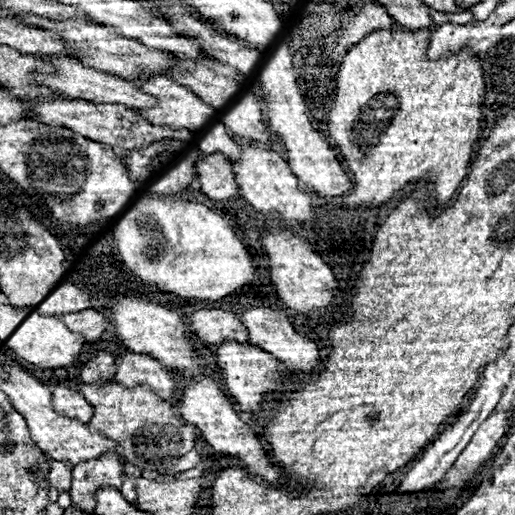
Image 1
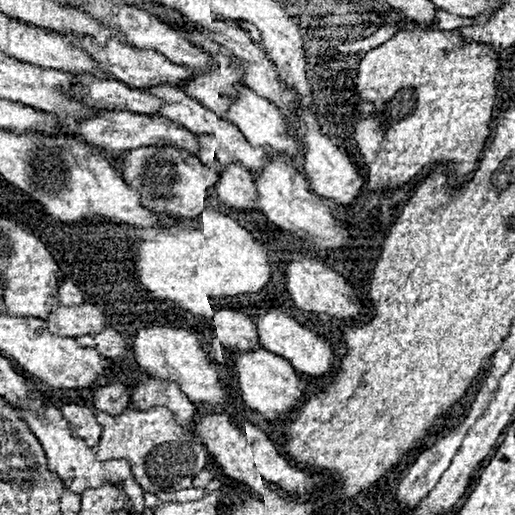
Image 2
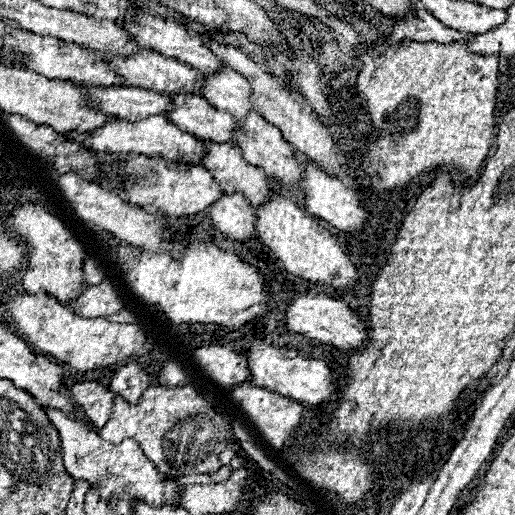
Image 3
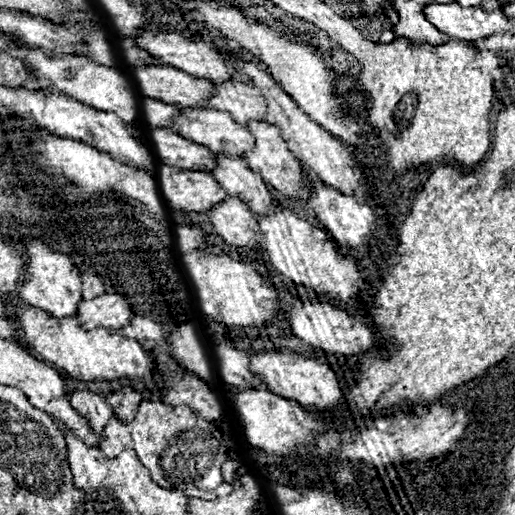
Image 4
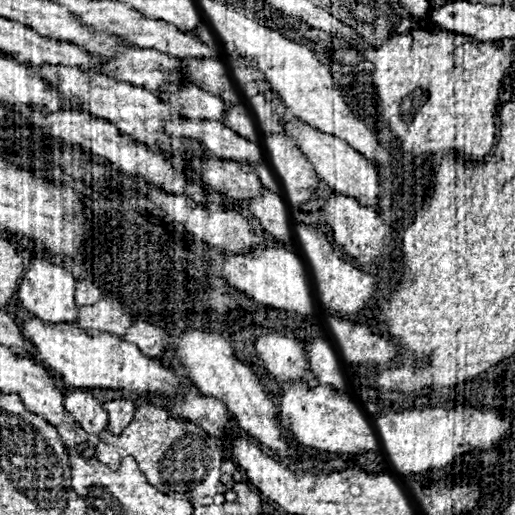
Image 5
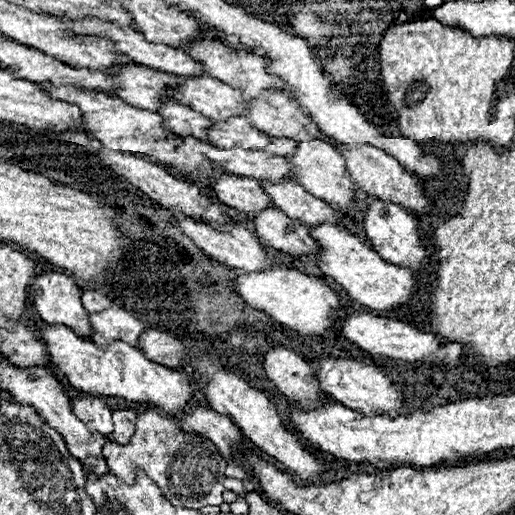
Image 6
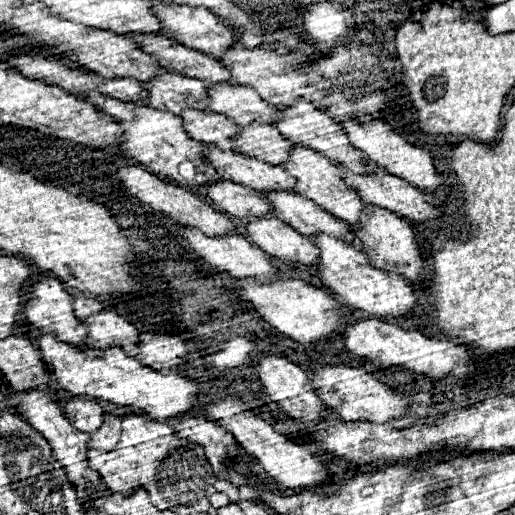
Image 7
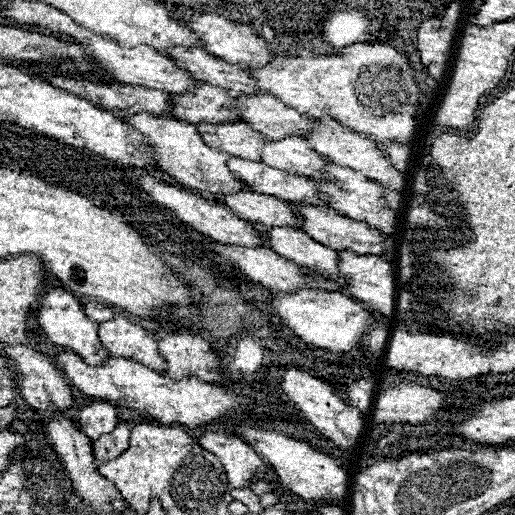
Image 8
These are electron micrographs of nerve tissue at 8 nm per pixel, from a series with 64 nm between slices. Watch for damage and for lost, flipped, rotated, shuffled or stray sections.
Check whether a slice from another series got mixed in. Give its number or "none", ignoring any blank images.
none

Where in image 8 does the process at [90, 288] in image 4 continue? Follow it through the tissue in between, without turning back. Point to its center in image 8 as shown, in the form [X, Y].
[97, 312]

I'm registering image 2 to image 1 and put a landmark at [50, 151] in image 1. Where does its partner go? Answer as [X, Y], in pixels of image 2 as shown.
[42, 153]

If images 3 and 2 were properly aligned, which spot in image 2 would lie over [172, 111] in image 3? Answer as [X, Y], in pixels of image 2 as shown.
[181, 116]

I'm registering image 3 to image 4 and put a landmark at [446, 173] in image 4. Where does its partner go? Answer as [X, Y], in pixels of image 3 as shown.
[451, 173]

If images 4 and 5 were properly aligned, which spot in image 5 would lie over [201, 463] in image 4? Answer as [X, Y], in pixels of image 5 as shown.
[196, 464]

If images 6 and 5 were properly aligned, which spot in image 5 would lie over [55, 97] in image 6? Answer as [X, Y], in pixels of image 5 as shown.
[78, 91]

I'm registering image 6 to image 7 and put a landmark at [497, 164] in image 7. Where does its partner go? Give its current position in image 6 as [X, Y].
[510, 163]

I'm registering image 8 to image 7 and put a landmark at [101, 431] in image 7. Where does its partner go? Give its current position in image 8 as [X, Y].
[112, 433]

